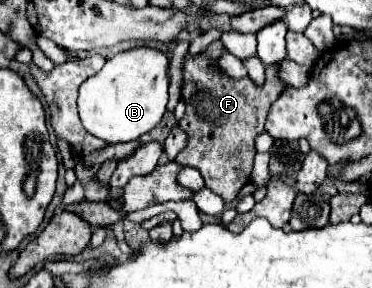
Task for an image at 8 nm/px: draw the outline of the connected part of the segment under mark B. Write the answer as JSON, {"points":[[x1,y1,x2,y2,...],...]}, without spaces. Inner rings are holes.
{"points":[[149,47,117,53,109,59,97,75,89,77,79,87,77,109,83,127,111,145,135,141,149,133,161,121,167,107,167,63,169,61,161,51]]}

